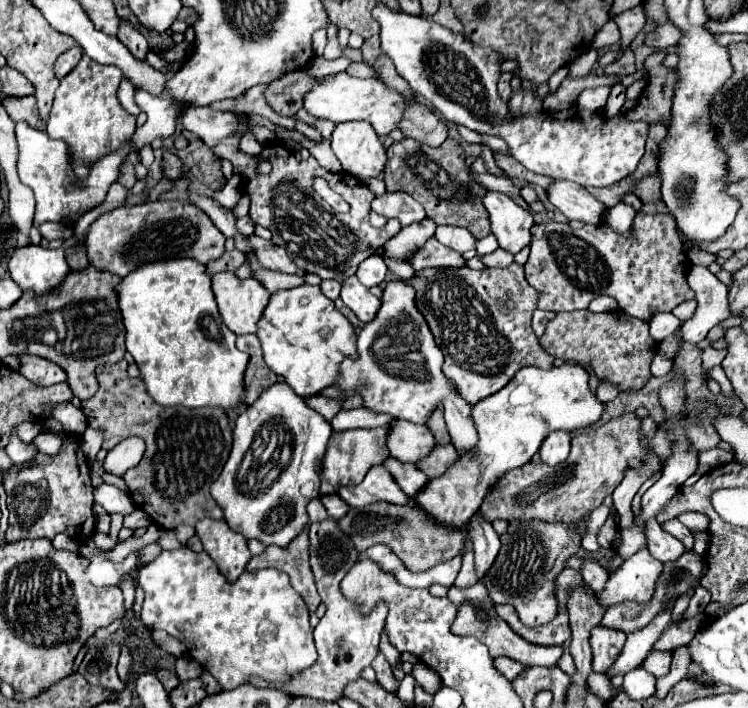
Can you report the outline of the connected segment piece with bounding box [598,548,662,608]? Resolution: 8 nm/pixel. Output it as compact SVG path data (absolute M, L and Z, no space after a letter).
M646 548L636 552L622 564L618 572L610 574L606 590L598 596L598 602L604 608L614 606L616 602L650 602L660 570L662 564L654 560Z

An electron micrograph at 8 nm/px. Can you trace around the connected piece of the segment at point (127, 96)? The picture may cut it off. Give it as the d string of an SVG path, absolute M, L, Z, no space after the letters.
M124 80L122 84L120 84L120 88L118 88L118 98L120 98L120 102L122 102L122 106L130 112L130 114L134 114L134 116L138 116L140 114L140 108L134 104L134 86L128 82L128 80Z

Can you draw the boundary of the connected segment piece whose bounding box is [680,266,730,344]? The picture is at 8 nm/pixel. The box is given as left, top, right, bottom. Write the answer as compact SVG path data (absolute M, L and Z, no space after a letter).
M692 266L688 284L696 294L698 308L694 316L680 326L680 334L686 342L696 344L706 338L710 328L730 318L728 288L706 266Z

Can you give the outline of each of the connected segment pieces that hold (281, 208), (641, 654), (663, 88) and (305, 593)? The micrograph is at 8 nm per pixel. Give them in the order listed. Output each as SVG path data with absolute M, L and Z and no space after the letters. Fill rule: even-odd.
M238 138L222 140L212 152L228 158L234 164L234 170L246 180L246 192L252 198L250 218L254 224L266 226L272 230L272 242L284 246L292 260L306 272L318 274L320 278L334 278L344 282L344 278L356 274L358 264L378 252L386 240L390 240L402 226L396 220L388 220L386 228L378 230L370 224L370 202L376 198L358 178L348 172L328 172L316 158L296 160L294 154L286 148L284 142L274 140L264 146L260 156L248 156L238 150ZM258 158L266 158L272 164L272 172L262 176L256 174ZM314 178L326 178L328 186L344 196L350 204L348 214L338 214L332 206L314 192Z
M662 610L646 628L638 630L638 632L630 632L628 640L624 644L622 654L618 656L618 660L614 662L614 666L608 670L606 676L616 676L616 674L626 674L634 668L638 668L644 658L648 656L648 652L652 650L654 642L662 636L662 632L672 624L672 610Z
M656 52L646 60L650 82L644 88L642 96L638 98L636 108L626 112L626 118L646 120L648 124L664 120L666 126L670 124L670 108L672 108L676 72L672 68L662 68L664 56L666 56L664 52Z
M304 530L288 548L268 546L264 554L254 556L248 564L248 570L262 568L278 568L290 576L290 584L304 598L310 612L316 612L320 604L320 596L316 592L314 574L308 564L308 530Z

